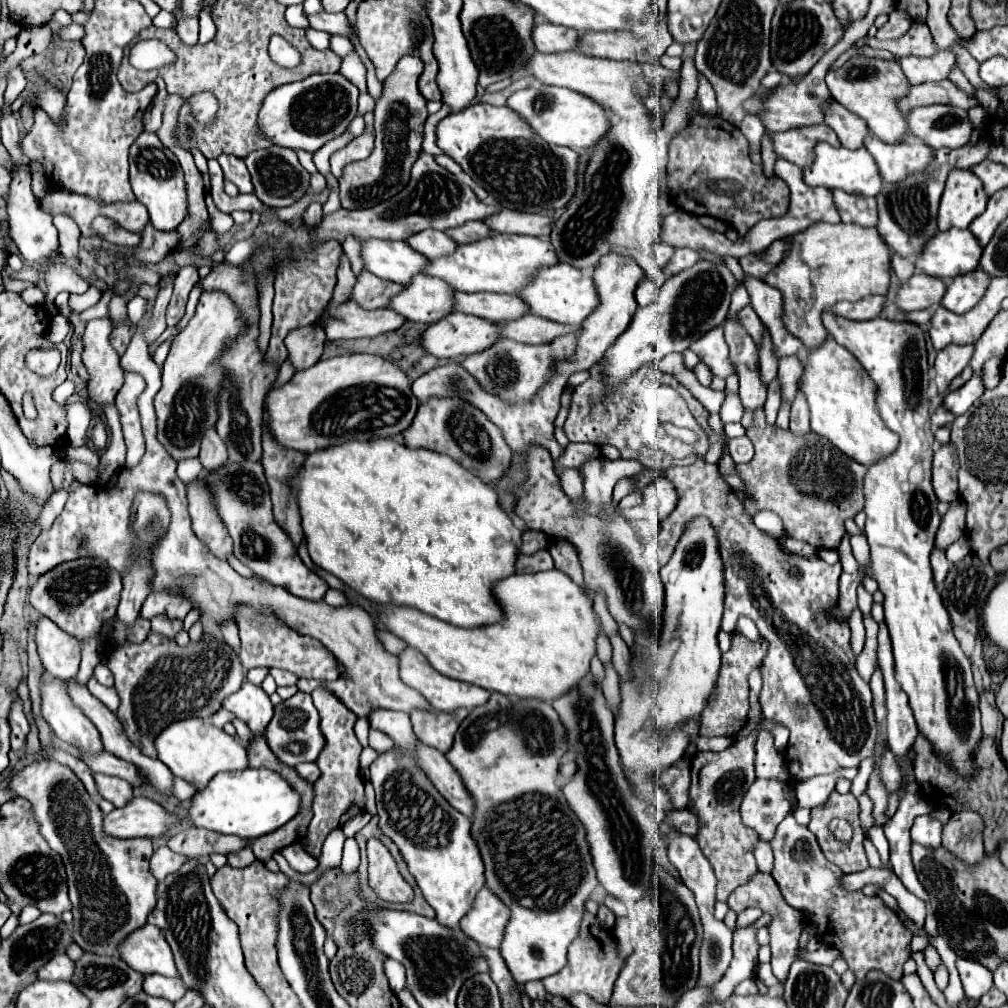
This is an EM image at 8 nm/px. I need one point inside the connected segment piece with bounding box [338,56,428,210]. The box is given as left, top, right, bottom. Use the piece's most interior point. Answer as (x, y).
(399, 118)

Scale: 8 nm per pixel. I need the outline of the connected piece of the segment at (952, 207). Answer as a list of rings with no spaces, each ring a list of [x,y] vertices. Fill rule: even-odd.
[[[954,168],[948,174],[948,186],[942,194],[938,228],[968,228],[970,222],[984,212],[988,200],[990,198],[984,190],[984,184],[972,170]]]

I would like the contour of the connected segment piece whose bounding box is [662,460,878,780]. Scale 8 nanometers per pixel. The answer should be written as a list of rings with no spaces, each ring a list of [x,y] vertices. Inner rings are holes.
[[[696,460],[690,466],[668,468],[666,476],[676,486],[678,506],[664,520],[662,528],[662,566],[672,556],[676,542],[680,540],[682,528],[688,520],[696,516],[706,516],[712,520],[712,526],[720,538],[720,554],[724,560],[724,576],[726,576],[726,606],[722,616],[722,630],[734,632],[736,620],[740,616],[748,616],[758,626],[760,636],[768,642],[768,654],[762,662],[764,690],[760,694],[762,712],[766,718],[784,724],[790,730],[788,742],[788,770],[796,780],[804,780],[816,774],[830,774],[838,768],[858,768],[860,762],[874,752],[876,744],[876,720],[872,708],[872,692],[870,686],[860,678],[854,666],[854,656],[850,644],[851,631],[848,623],[840,622],[830,616],[830,608],[838,600],[838,578],[842,572],[840,564],[826,564],[820,556],[798,556],[792,554],[780,544],[778,538],[758,530],[752,518],[746,514],[742,502],[724,482],[718,472],[718,464]],[[804,708],[806,718],[796,718],[794,710]]]

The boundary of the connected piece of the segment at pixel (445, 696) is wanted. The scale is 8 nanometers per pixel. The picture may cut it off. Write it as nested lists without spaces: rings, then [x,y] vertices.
[[[406,648],[398,658],[400,658],[400,678],[408,686],[416,688],[430,702],[430,706],[434,706],[436,710],[444,710],[444,712],[452,712],[456,708],[468,708],[468,710],[472,710],[476,706],[486,704],[488,698],[490,698],[490,692],[486,692],[486,690],[480,690],[480,688],[476,688],[472,684],[464,684],[460,680],[446,678],[440,672],[436,672],[416,648]]]

